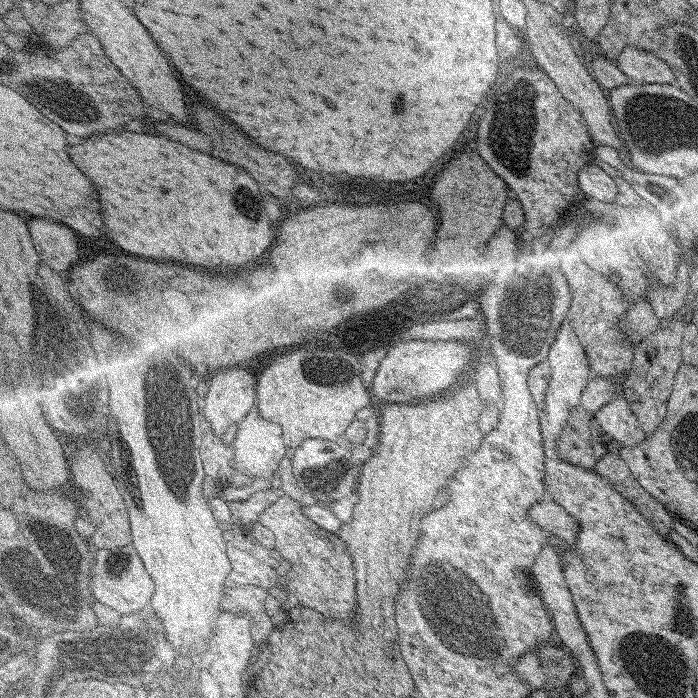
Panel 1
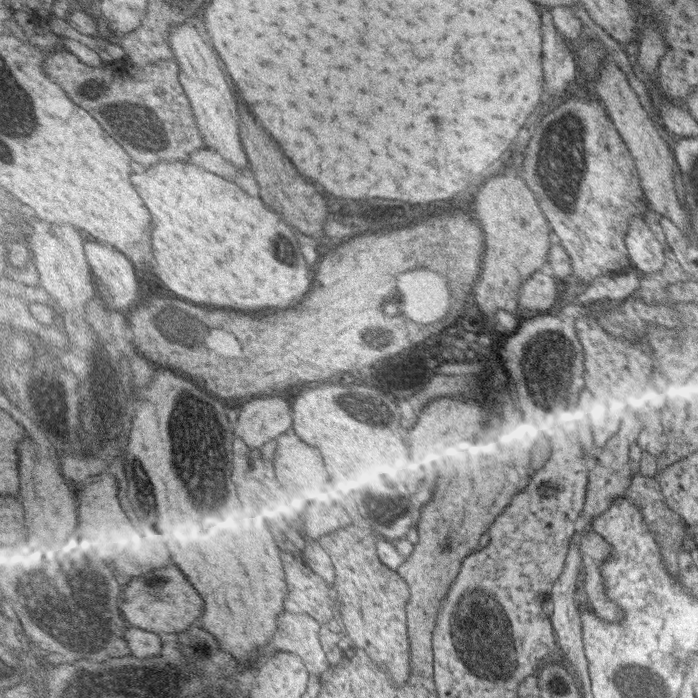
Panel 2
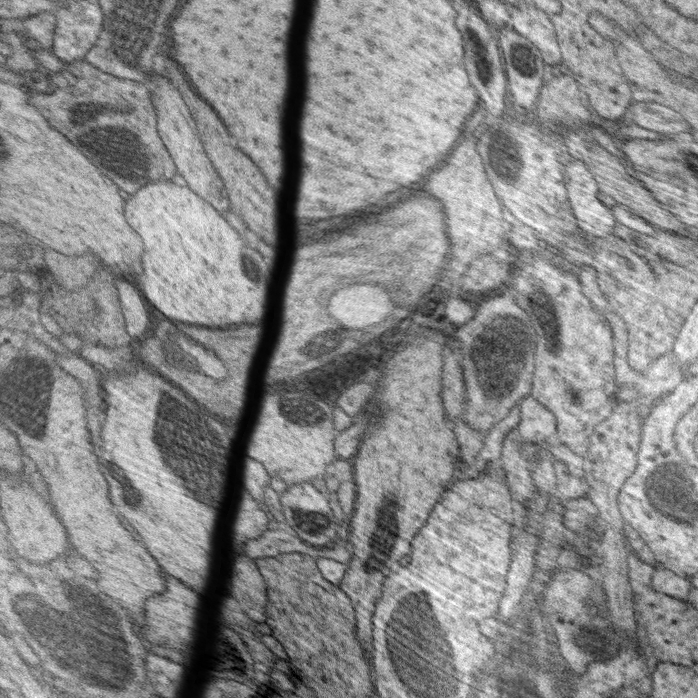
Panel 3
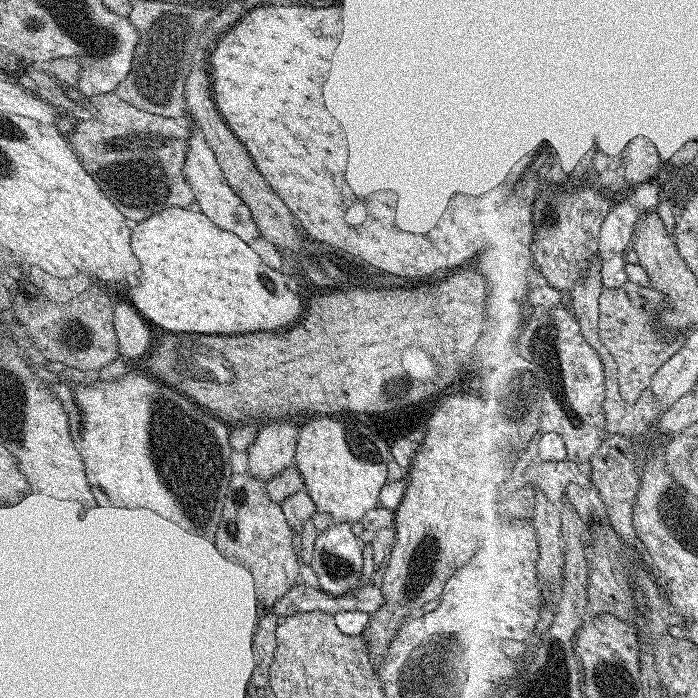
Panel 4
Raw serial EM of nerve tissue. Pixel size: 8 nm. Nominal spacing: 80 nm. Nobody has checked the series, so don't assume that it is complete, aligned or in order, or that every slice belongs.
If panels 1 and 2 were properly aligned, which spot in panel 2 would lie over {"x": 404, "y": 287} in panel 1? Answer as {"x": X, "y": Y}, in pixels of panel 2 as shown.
{"x": 434, "y": 332}

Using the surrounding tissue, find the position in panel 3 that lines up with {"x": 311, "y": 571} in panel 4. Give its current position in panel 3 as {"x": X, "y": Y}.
{"x": 278, "y": 518}

